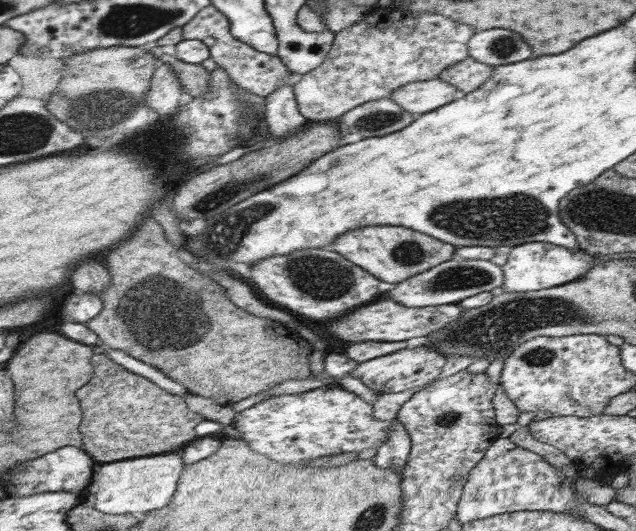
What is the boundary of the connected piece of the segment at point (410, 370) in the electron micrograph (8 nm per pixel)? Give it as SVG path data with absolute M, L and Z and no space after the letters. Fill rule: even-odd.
M421 346L397 350L391 354L374 358L371 361L357 363L349 372L348 376L359 379L367 388L376 394L388 392L403 392L415 386L421 386L426 382L437 378L441 367L445 362L445 356L435 352L432 346Z

